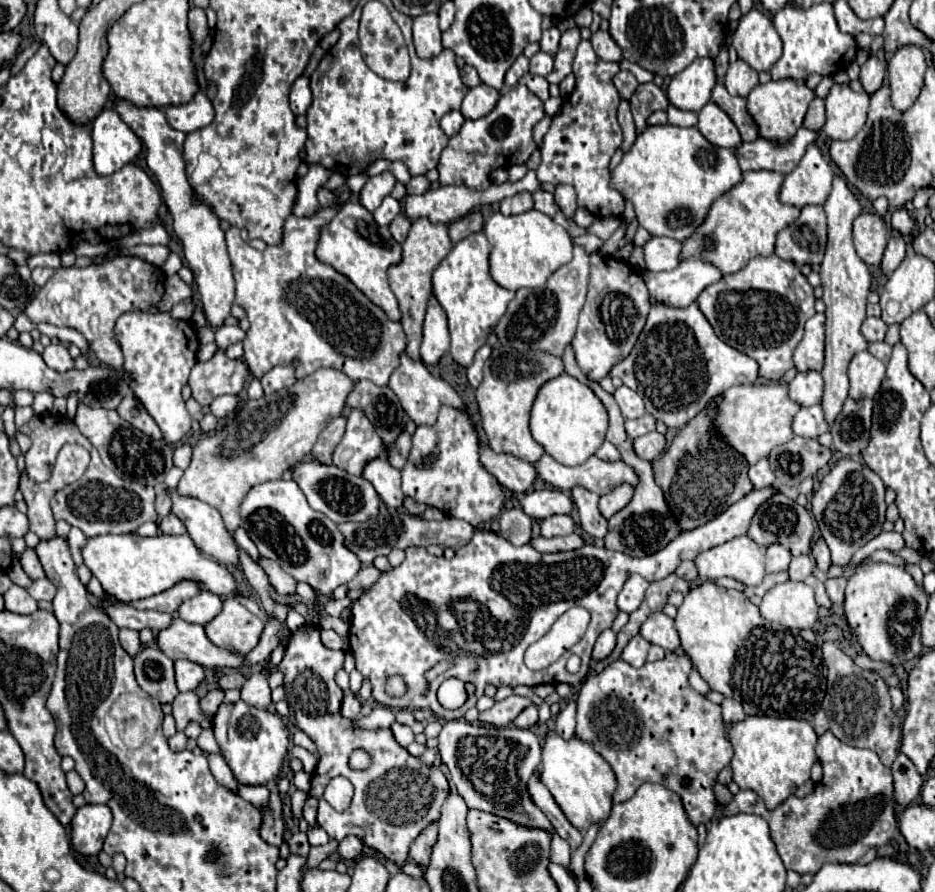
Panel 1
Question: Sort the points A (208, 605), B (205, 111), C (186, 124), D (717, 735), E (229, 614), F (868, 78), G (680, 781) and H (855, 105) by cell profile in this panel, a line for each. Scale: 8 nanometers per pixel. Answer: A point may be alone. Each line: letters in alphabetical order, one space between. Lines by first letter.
A
B C
D G
E
F
H

